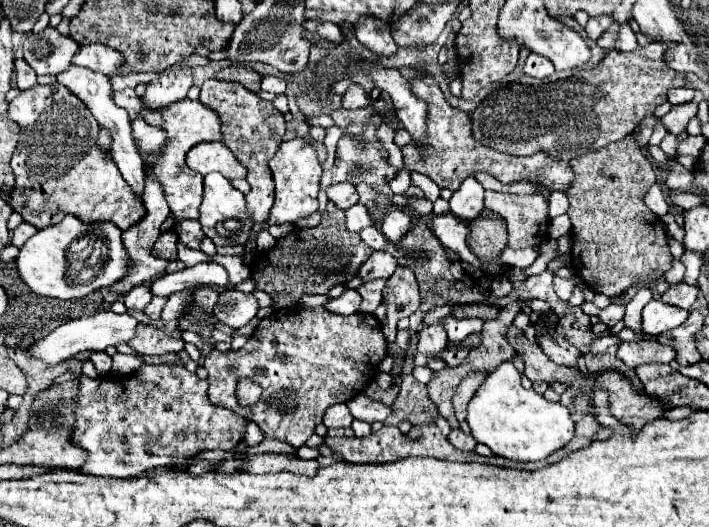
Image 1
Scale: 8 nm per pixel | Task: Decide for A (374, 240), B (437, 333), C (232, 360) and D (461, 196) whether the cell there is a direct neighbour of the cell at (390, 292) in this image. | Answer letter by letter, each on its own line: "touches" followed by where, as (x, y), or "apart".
A: apart
B: apart
C: touches (383, 334)
D: apart

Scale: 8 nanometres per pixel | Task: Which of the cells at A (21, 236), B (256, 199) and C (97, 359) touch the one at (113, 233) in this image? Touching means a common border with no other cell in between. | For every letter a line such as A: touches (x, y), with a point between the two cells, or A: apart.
A: touches (28, 239)
B: apart
C: apart

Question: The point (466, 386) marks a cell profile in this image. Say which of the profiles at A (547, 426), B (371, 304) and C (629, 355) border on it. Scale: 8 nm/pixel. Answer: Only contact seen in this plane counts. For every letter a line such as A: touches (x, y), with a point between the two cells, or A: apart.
A: touches (469, 401)
B: apart
C: apart

